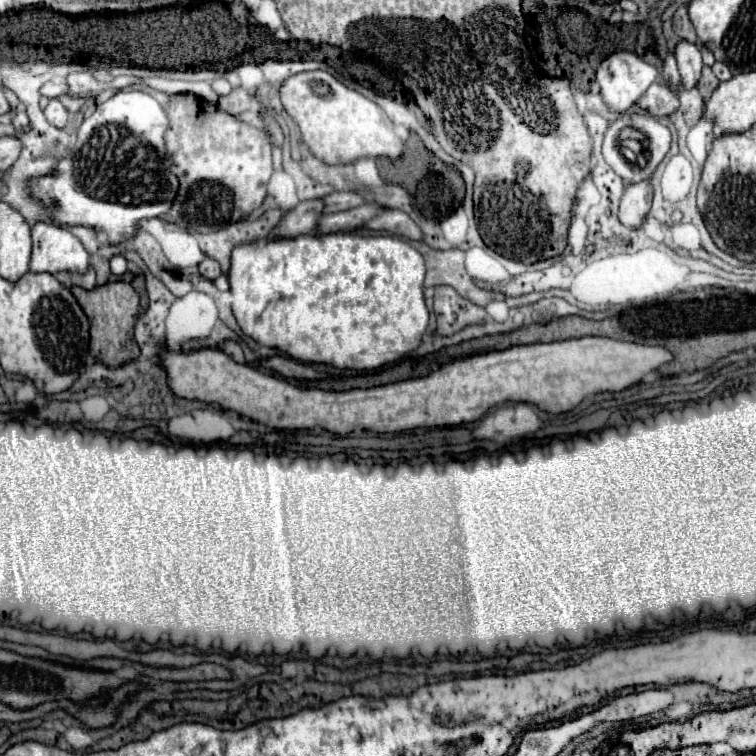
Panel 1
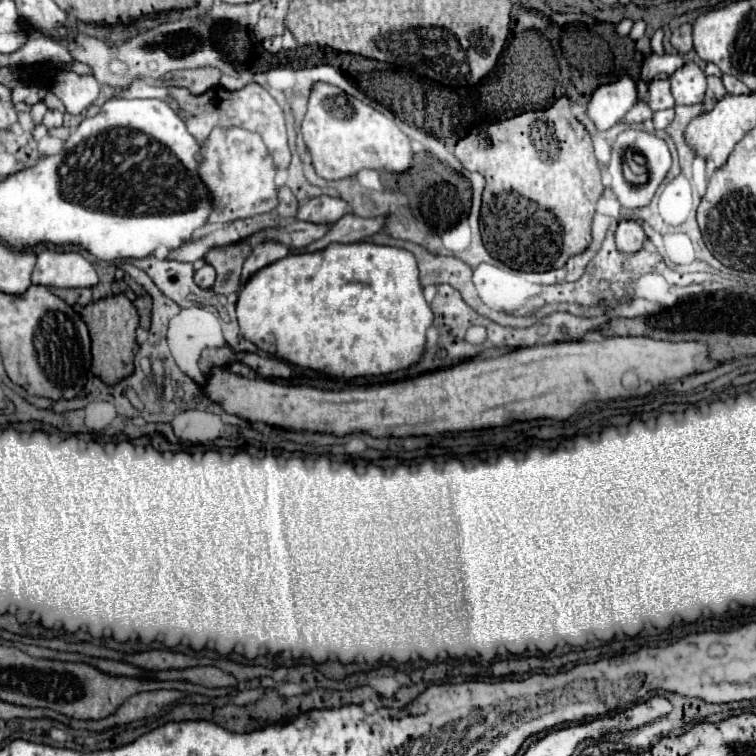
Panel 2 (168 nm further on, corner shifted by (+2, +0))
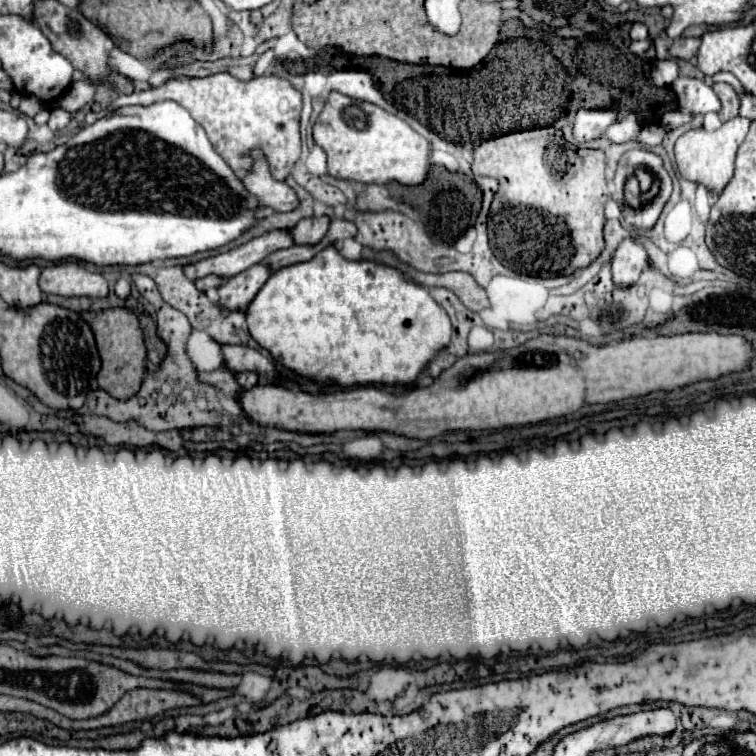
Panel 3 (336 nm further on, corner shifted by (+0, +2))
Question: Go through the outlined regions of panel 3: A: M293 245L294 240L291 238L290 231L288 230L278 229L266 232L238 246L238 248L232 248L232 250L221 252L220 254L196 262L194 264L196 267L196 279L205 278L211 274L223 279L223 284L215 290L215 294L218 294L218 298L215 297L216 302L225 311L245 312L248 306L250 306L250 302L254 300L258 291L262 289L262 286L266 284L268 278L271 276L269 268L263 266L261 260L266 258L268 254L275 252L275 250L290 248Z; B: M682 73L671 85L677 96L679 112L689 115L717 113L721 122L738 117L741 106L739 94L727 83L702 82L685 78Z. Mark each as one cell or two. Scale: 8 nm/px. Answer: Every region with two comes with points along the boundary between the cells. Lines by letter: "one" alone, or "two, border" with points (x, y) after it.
A: two, border (260, 263), (250, 265), (224, 280)
B: two, border (712, 84), (713, 91), (720, 103), (718, 113)

